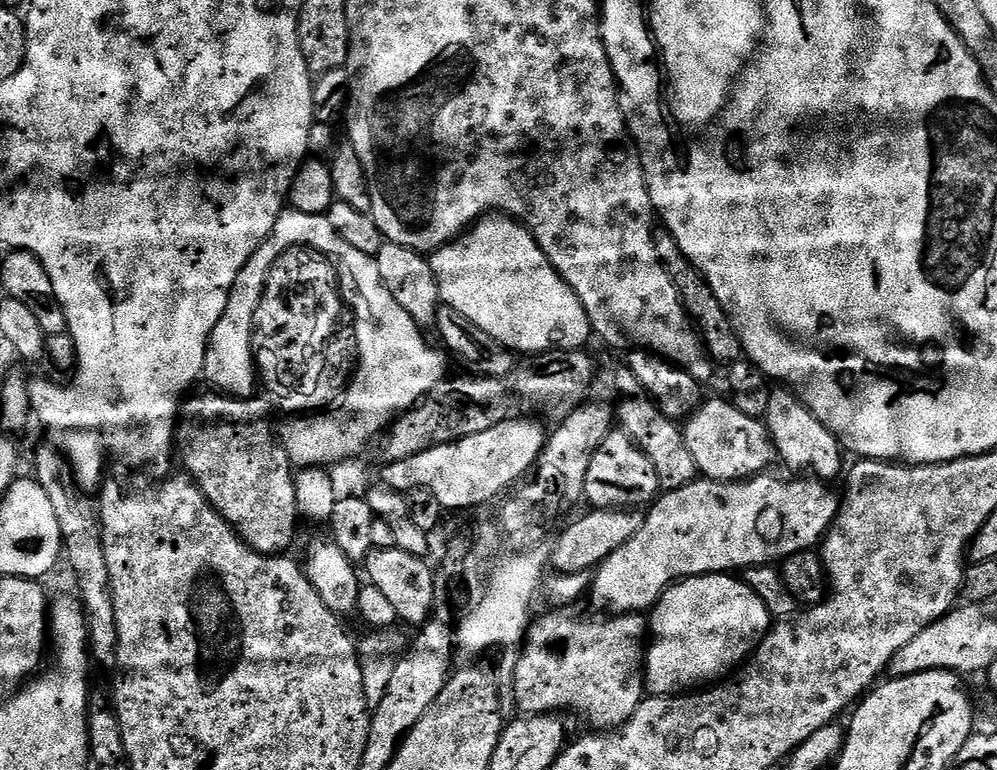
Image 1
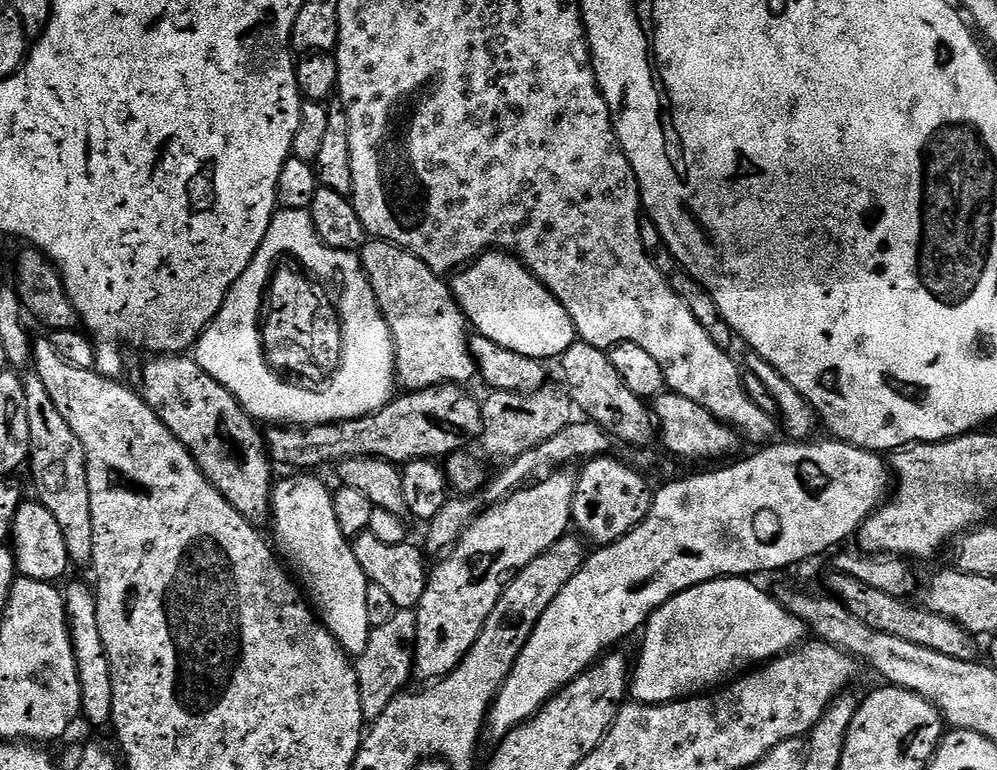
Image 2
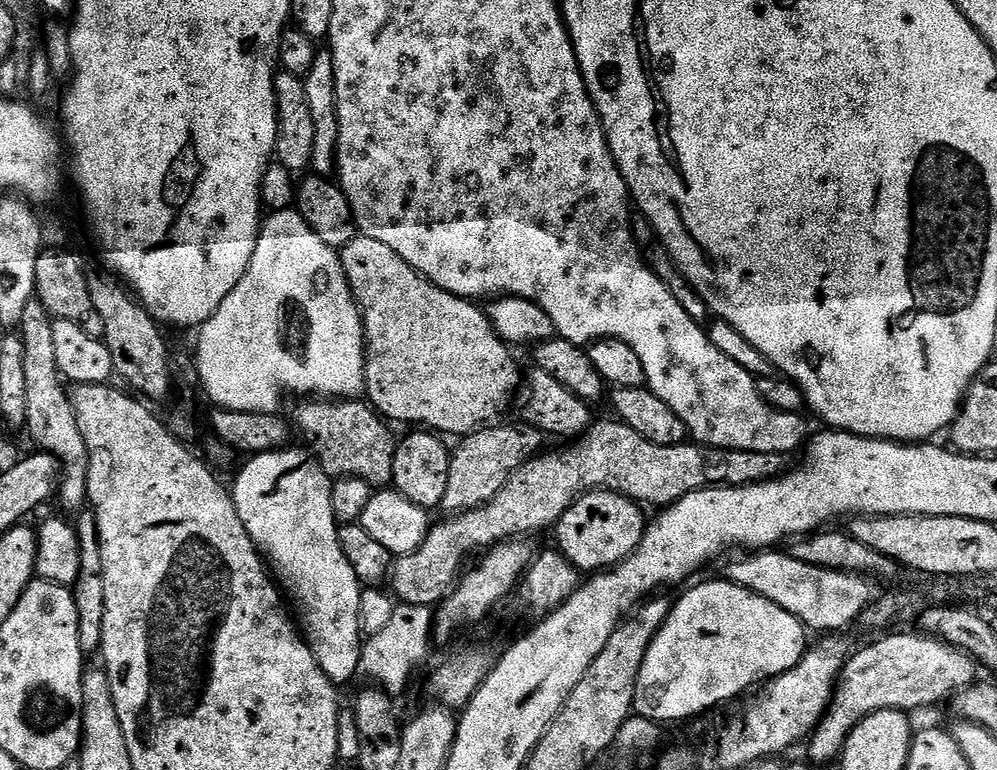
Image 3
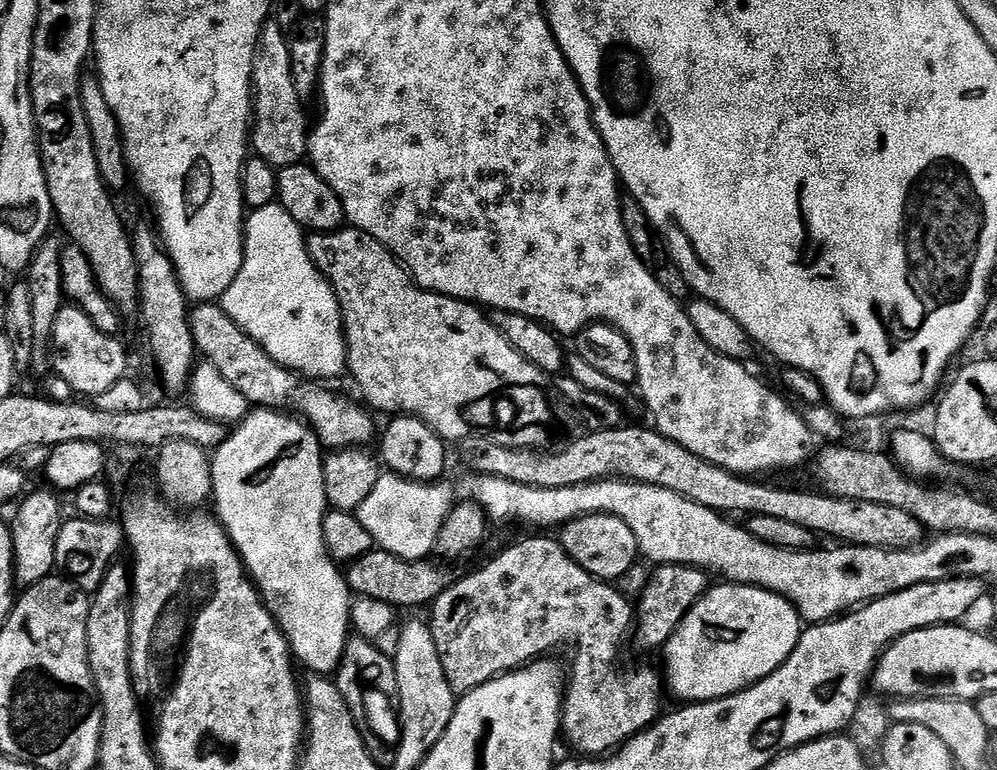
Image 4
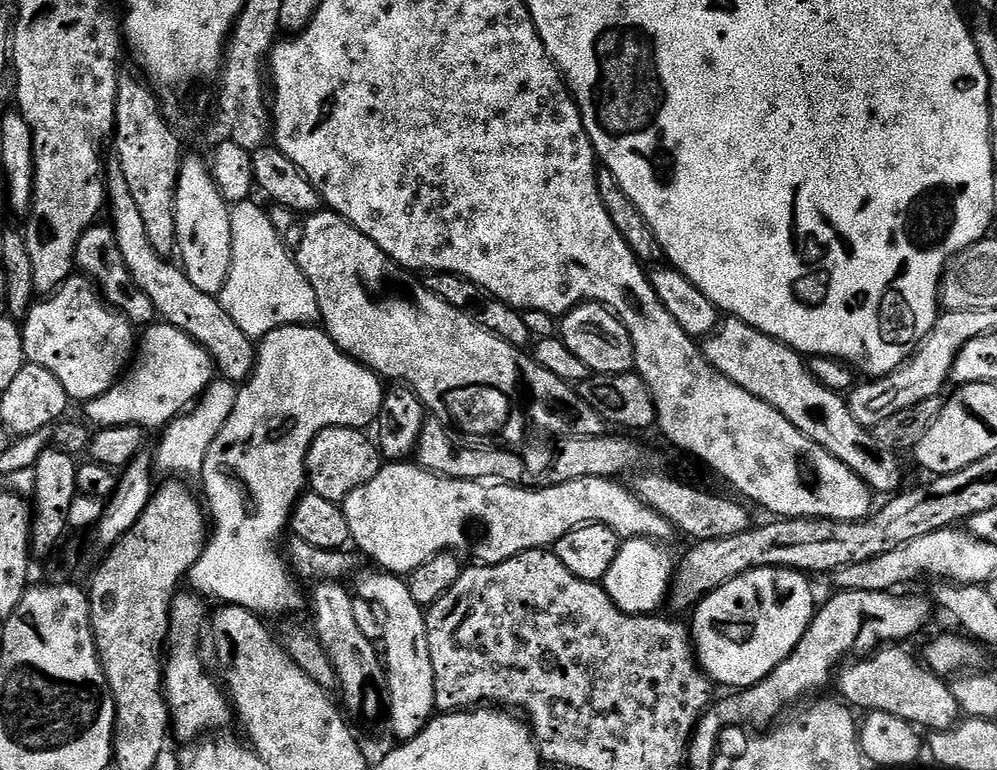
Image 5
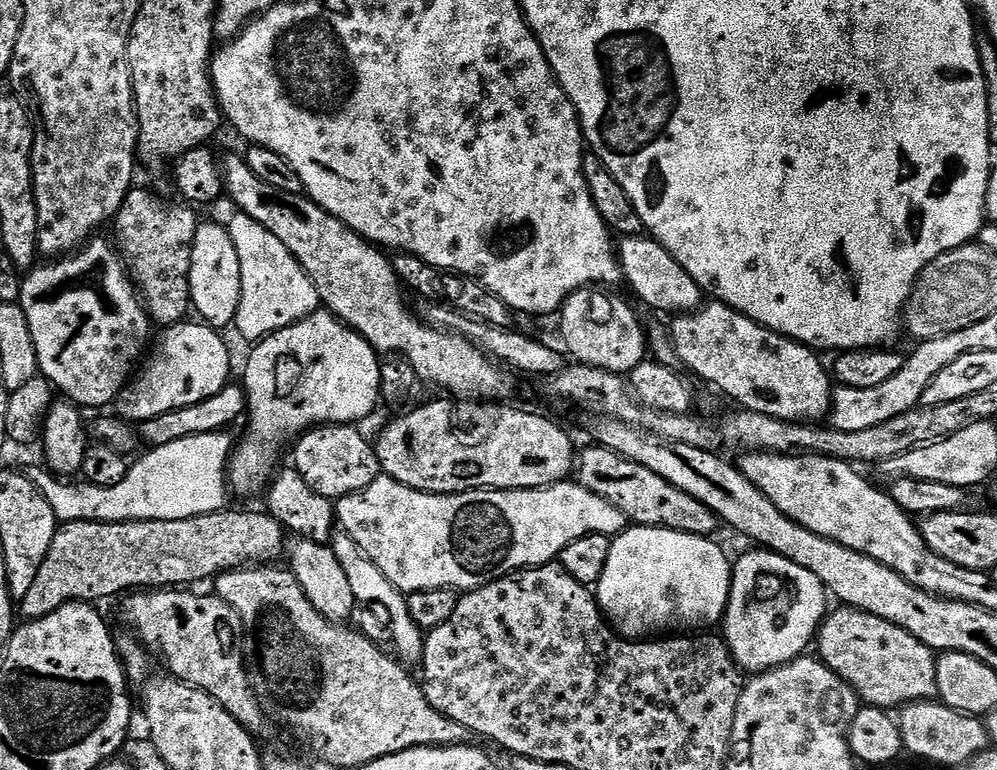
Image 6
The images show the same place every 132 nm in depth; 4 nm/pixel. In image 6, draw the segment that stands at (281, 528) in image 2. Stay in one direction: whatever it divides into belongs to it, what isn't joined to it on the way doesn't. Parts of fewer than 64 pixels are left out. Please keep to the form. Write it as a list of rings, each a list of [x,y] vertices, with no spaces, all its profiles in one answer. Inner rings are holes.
[[[315,310],[304,316],[298,322],[294,322],[290,326],[280,328],[273,332],[270,336],[265,336],[263,340],[255,345],[256,348],[248,356],[248,365],[244,368],[244,380],[242,379],[242,387],[246,397],[246,420],[249,420],[248,433],[240,440],[240,445],[235,445],[234,451],[230,456],[230,484],[233,489],[241,488],[242,491],[248,492],[252,488],[252,484],[265,485],[270,478],[270,471],[268,467],[272,464],[272,459],[280,452],[280,447],[293,438],[299,437],[301,434],[308,431],[313,426],[322,424],[352,424],[353,422],[360,422],[356,420],[364,420],[376,408],[376,403],[381,403],[382,397],[380,395],[380,365],[382,363],[381,357],[378,355],[375,348],[370,346],[370,342],[366,342],[366,338],[362,338],[352,328],[347,328],[340,321],[339,318],[332,315],[327,310]]]

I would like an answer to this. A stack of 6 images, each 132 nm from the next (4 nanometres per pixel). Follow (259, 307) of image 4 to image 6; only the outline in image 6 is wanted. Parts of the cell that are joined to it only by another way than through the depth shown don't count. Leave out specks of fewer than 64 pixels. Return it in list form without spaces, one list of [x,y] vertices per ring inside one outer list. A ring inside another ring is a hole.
[[[237,211],[235,215],[236,217],[226,224],[234,242],[234,250],[238,252],[238,266],[242,276],[234,328],[246,339],[252,340],[251,342],[259,342],[265,336],[270,336],[280,328],[290,326],[315,311],[318,297],[316,288],[300,263],[290,254],[290,250],[286,250],[286,246],[282,246],[282,242],[278,242],[278,238],[274,238],[274,234],[270,234],[270,230],[254,222],[254,218],[250,218],[245,212]],[[248,260],[253,260],[256,268],[251,268]]]

